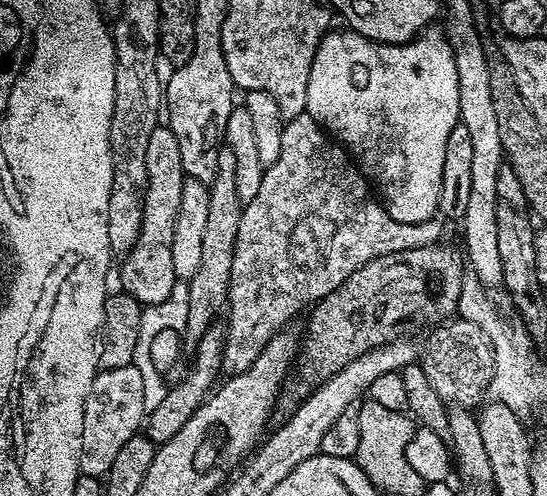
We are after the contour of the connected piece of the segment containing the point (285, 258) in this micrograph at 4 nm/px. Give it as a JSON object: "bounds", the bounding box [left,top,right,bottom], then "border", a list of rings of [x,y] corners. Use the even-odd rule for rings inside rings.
{"bounds":[223,115,444,376],"border":[[[309,115],[286,121],[281,134],[281,155],[273,166],[265,169],[261,190],[243,206],[241,226],[237,226],[237,246],[233,246],[233,274],[225,309],[223,338],[223,372],[236,376],[265,350],[265,346],[303,307],[325,299],[345,278],[379,256],[417,250],[417,246],[438,244],[444,239],[442,219],[410,224],[397,222],[377,199],[372,185],[359,171],[356,161],[346,148],[340,146],[319,123]]]}

